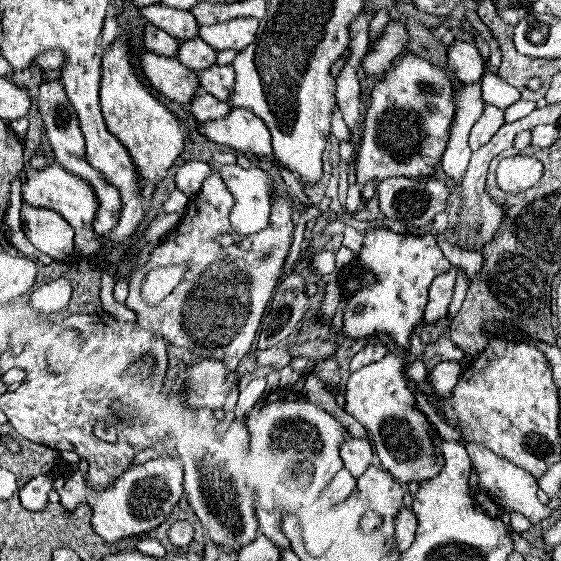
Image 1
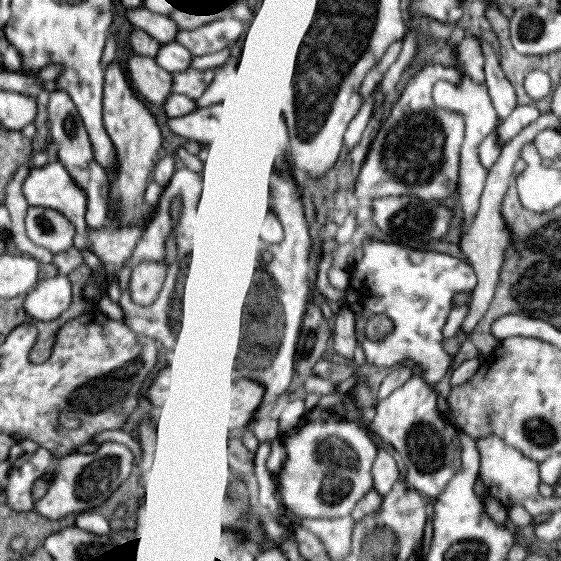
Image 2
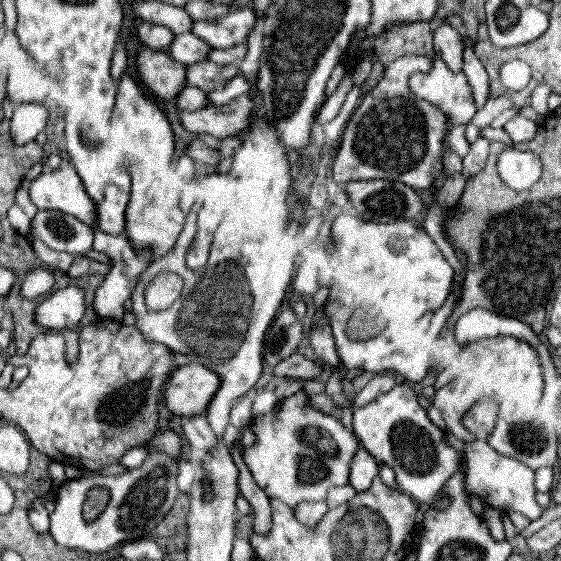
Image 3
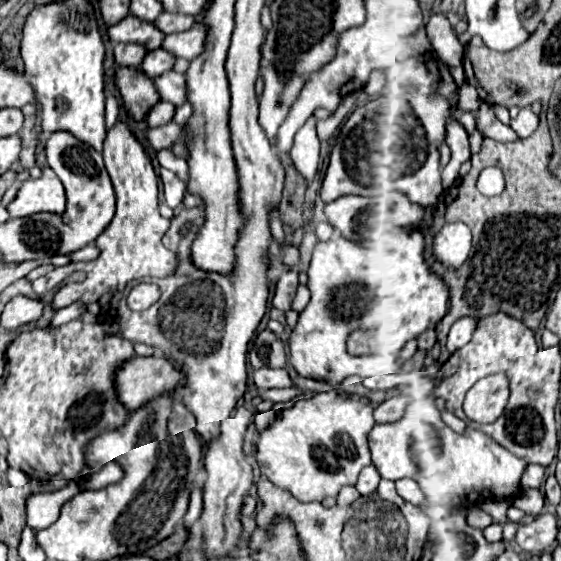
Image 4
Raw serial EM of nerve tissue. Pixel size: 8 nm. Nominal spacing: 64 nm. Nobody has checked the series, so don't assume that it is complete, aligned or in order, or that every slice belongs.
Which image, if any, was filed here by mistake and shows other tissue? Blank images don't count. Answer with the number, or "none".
none

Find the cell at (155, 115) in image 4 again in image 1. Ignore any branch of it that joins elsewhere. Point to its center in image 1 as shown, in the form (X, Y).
(207, 108)

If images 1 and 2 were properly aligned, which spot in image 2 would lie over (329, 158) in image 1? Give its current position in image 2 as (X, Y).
(340, 172)

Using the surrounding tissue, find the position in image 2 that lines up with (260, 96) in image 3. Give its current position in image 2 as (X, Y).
(285, 111)

